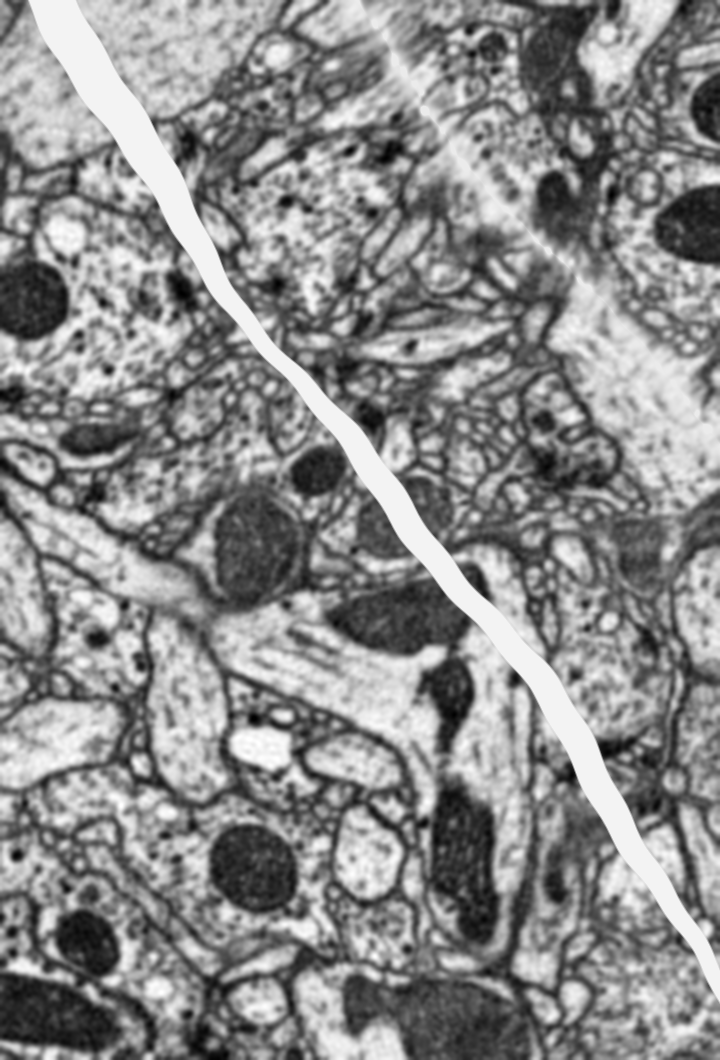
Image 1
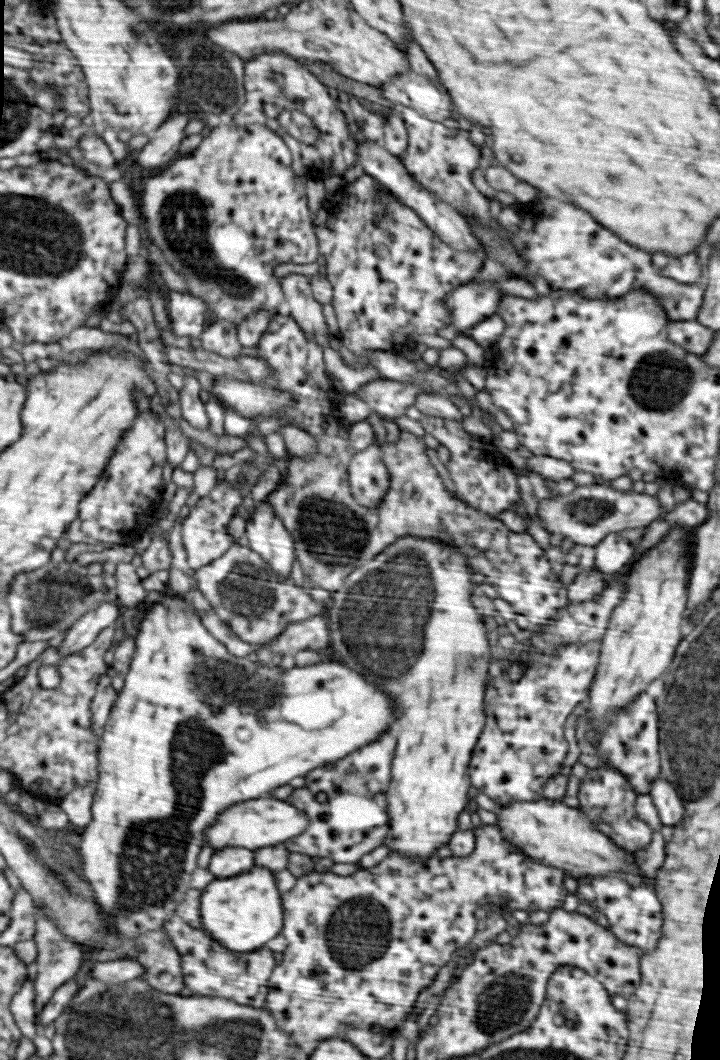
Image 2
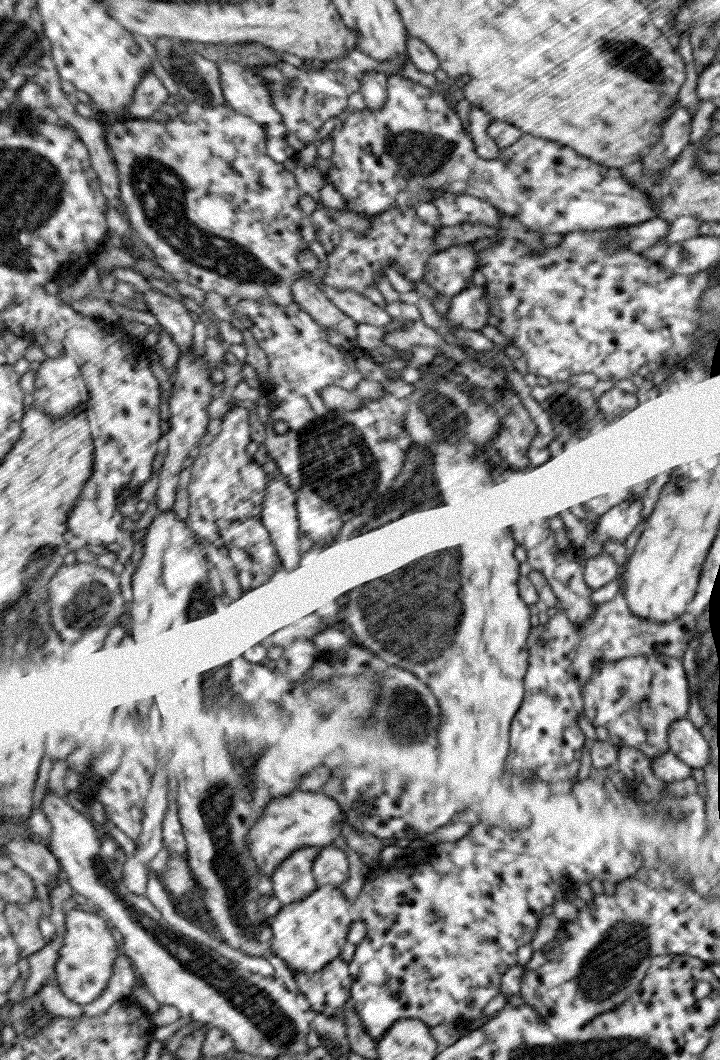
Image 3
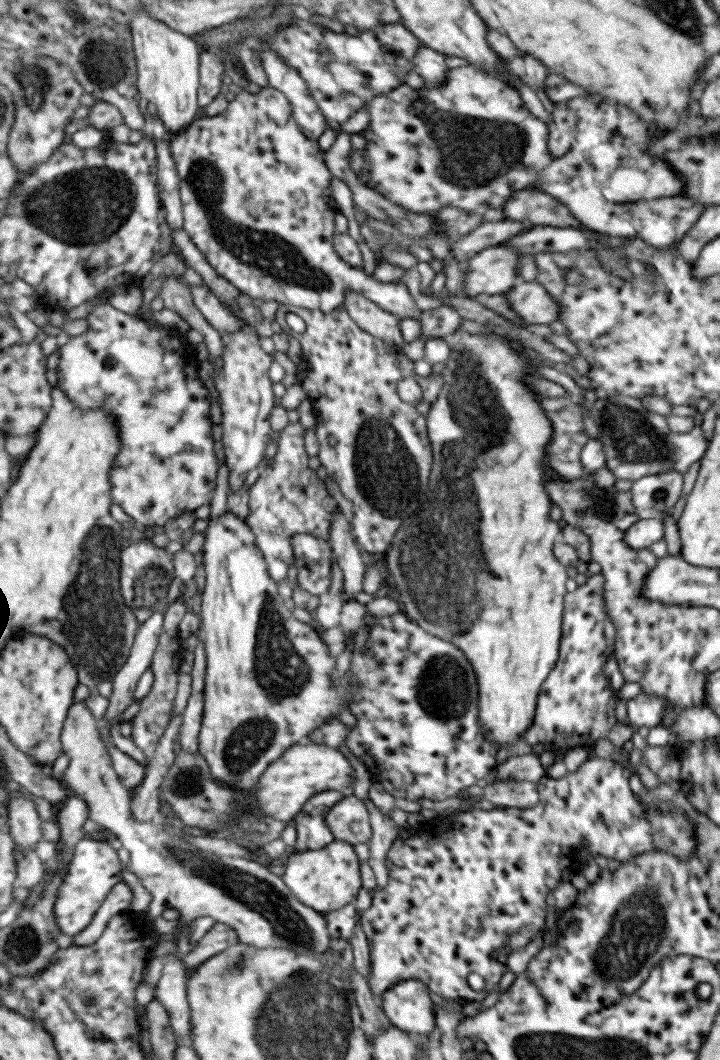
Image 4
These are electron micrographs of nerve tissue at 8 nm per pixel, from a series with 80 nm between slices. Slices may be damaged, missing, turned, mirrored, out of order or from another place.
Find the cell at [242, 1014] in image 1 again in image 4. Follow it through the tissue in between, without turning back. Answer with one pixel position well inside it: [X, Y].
[410, 1008]

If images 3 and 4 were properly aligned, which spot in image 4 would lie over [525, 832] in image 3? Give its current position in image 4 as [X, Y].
[536, 812]

